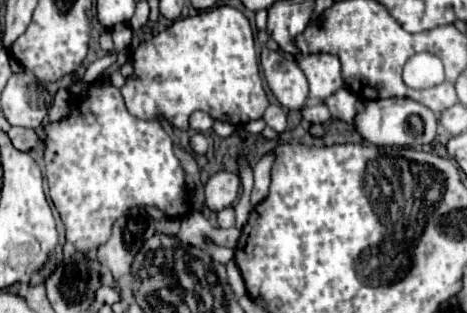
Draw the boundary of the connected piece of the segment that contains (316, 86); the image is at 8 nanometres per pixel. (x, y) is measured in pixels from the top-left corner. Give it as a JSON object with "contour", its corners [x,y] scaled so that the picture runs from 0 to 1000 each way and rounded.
{"contour":[[[640,176],[636,195],[662,259],[662,310],[670,323],[692,323],[692,291],[722,291],[734,278],[739,259],[722,176]]]}

